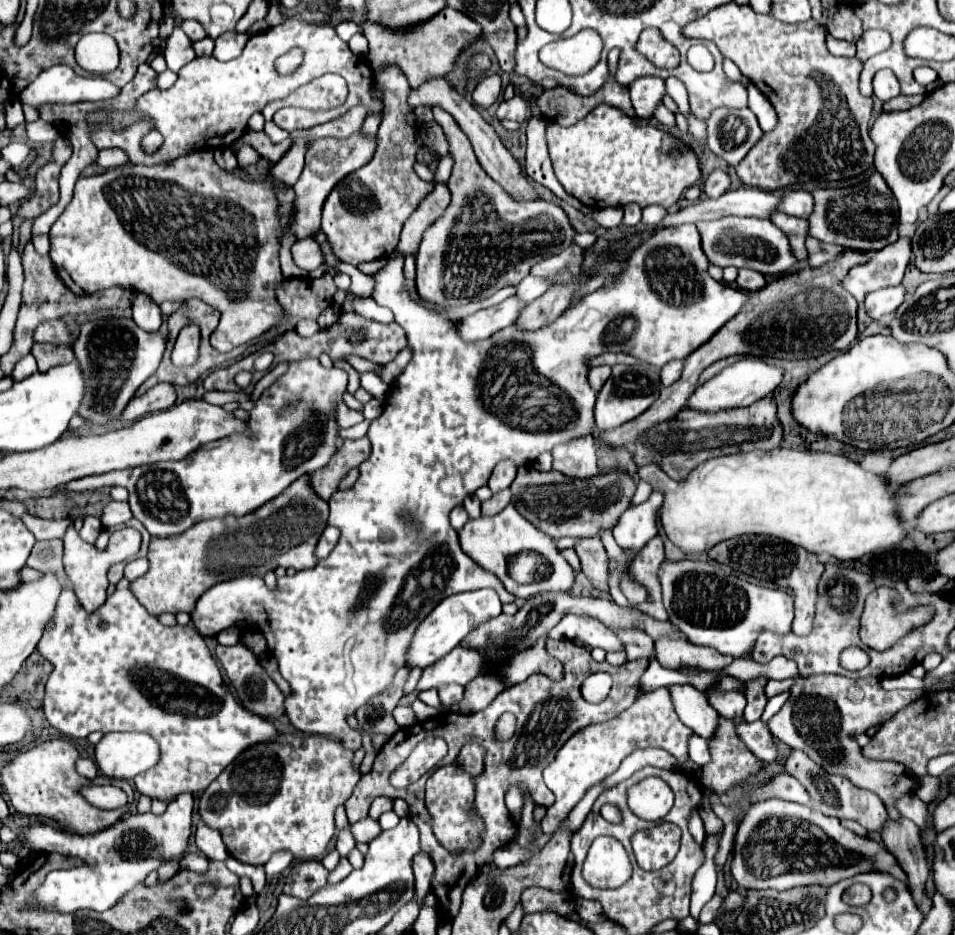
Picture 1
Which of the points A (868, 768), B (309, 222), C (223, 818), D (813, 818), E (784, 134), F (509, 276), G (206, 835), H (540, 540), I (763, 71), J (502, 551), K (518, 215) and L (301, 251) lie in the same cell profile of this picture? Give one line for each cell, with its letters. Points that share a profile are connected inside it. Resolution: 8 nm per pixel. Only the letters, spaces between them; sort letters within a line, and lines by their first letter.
A
B
C
D
E I
F K
G
H J
L

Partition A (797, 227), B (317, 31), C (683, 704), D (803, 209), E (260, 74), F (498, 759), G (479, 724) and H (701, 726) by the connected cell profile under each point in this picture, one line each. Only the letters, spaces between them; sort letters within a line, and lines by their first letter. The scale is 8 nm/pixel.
A
B E
C H
D
F G

